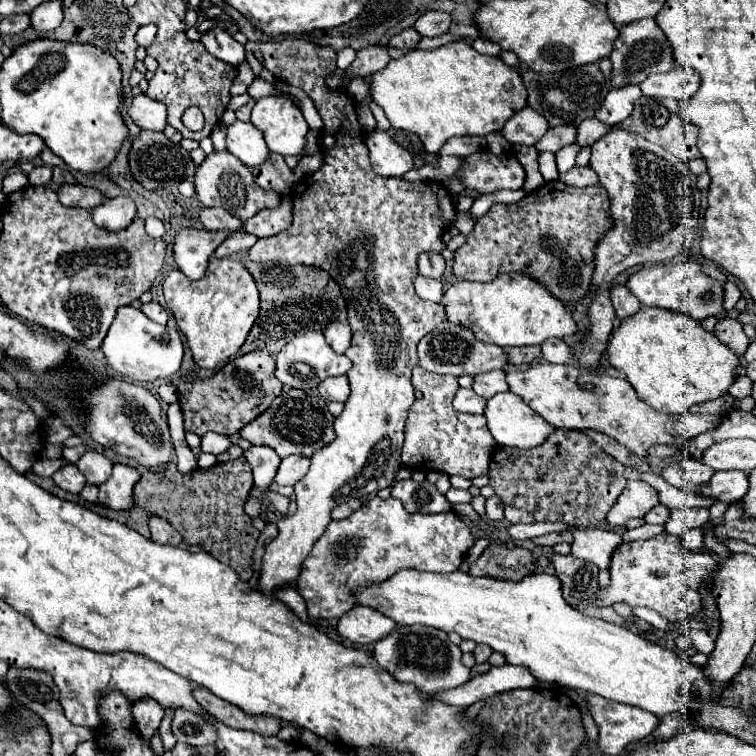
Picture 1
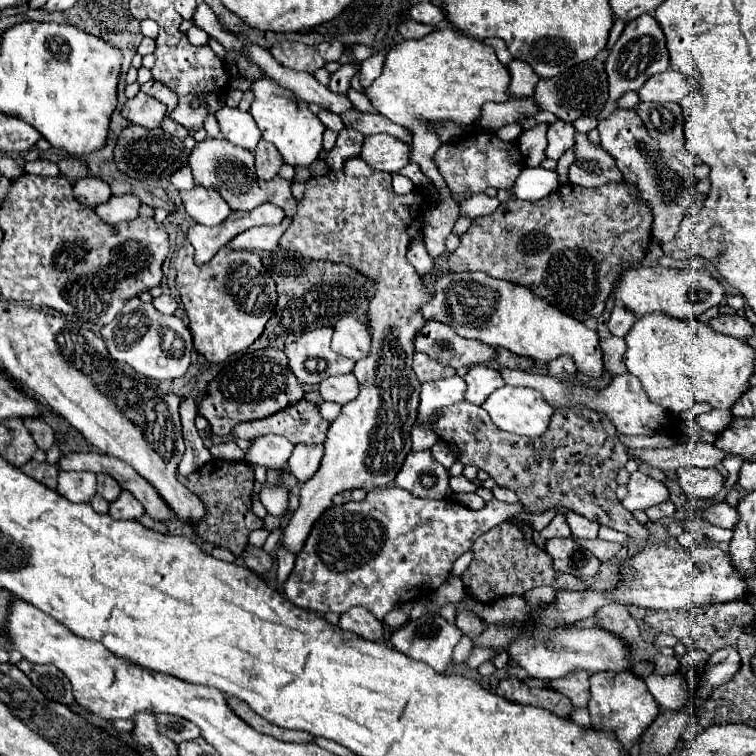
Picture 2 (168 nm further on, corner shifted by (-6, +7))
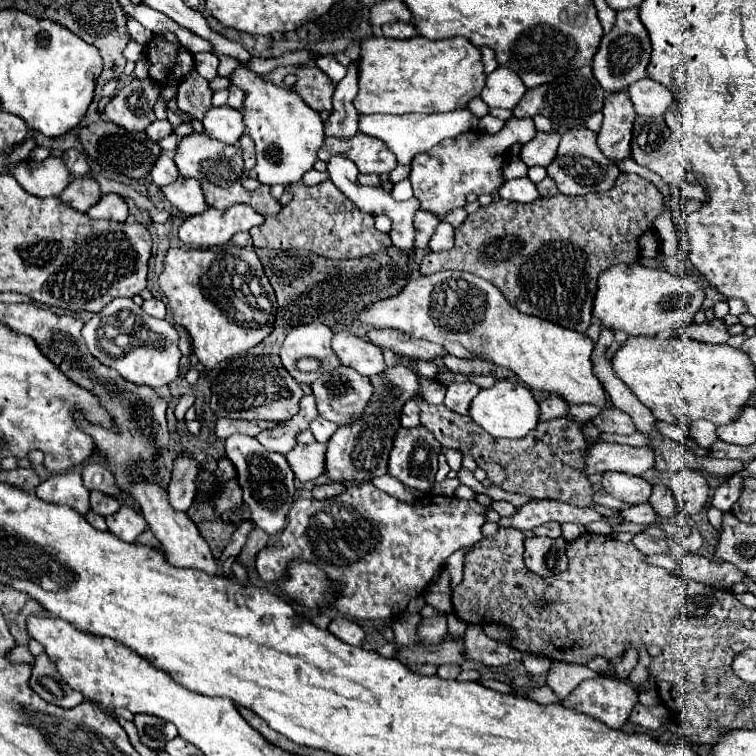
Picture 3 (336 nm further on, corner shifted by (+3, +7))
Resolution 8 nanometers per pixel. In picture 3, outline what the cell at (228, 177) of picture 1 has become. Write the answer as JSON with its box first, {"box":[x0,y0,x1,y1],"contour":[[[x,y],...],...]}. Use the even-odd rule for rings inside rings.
{"box":[174,132,282,216],"contour":[[[194,132],[194,134],[180,140],[174,162],[178,166],[178,172],[184,178],[194,178],[194,180],[200,182],[200,186],[204,190],[204,196],[206,196],[206,204],[212,206],[212,208],[226,210],[226,208],[242,202],[242,204],[250,204],[262,216],[280,214],[280,210],[282,210],[280,202],[270,194],[268,184],[260,184],[260,188],[256,188],[254,192],[244,190],[244,186],[242,186],[244,160],[242,160],[242,154],[240,154],[238,146],[224,144],[224,142],[214,140],[214,138],[206,136],[206,134],[196,134]]]}

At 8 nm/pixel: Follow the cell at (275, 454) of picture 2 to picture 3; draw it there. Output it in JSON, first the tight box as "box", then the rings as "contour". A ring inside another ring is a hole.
{"box":[258,396,316,454],"contour":[[[304,396],[300,400],[300,412],[296,416],[292,416],[288,422],[284,422],[282,426],[274,428],[274,430],[264,430],[262,434],[258,434],[258,442],[272,452],[280,452],[280,454],[288,454],[294,446],[296,446],[296,434],[304,428],[308,428],[308,424],[312,422],[312,418],[316,418],[316,404],[312,396]]]}

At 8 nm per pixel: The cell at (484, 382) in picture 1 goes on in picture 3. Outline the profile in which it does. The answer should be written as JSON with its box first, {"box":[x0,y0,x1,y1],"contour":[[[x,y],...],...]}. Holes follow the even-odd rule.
{"box":[444,380,480,414],"contour":[[[466,380],[466,382],[454,382],[454,384],[450,384],[448,390],[446,390],[444,404],[446,404],[450,410],[458,412],[458,414],[468,414],[470,402],[472,402],[472,398],[474,398],[478,392],[480,392],[480,388],[478,388],[474,382],[470,382],[470,380]]]}

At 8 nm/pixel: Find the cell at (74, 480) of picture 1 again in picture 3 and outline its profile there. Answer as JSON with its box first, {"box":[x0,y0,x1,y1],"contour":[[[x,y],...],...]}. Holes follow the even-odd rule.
{"box":[36,472,90,514],"contour":[[[78,472],[54,474],[36,488],[36,496],[46,502],[58,502],[76,508],[80,514],[90,510],[90,492]]]}

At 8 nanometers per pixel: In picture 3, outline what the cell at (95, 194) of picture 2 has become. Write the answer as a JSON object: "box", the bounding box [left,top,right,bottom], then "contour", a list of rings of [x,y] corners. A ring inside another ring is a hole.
{"box":[60,178,102,212],"contour":[[[76,178],[60,194],[60,198],[78,212],[86,212],[100,200],[100,196],[102,196],[100,186],[92,178]]]}

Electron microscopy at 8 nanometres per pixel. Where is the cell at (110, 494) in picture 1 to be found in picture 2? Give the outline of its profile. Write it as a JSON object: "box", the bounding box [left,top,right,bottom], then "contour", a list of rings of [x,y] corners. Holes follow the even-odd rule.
{"box":[109,492,145,520],"contour":[[[121,492],[121,498],[117,498],[115,504],[111,504],[109,516],[115,520],[139,520],[145,514],[145,508],[135,500],[129,498],[129,494]]]}

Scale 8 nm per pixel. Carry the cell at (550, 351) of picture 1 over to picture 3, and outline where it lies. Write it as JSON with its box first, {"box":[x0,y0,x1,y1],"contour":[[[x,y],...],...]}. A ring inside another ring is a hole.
{"box":[540,394,568,420],"contour":[[[548,394],[546,400],[540,402],[540,420],[552,420],[568,412],[568,402],[560,398],[560,394]]]}

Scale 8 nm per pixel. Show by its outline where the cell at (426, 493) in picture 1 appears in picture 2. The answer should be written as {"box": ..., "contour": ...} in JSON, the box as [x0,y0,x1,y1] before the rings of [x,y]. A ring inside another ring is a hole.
{"box":[395,450,449,498],"contour":[[[431,450],[409,452],[403,468],[399,470],[395,484],[409,490],[417,498],[447,498],[449,470],[443,468],[431,454]]]}

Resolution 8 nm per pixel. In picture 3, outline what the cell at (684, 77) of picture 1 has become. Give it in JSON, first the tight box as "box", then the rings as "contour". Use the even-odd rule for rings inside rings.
{"box":[628,78,674,116],"contour":[[[652,78],[634,82],[628,88],[628,94],[634,104],[636,114],[640,116],[662,116],[674,100],[674,94]]]}

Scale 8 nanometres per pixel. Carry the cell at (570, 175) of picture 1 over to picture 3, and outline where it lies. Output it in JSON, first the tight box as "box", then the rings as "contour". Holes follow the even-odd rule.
{"box":[546,128,620,196],"contour":[[[588,128],[564,132],[560,146],[558,146],[558,154],[546,170],[548,170],[548,176],[552,176],[556,180],[558,190],[562,194],[570,194],[570,196],[582,196],[582,194],[590,194],[590,192],[610,190],[614,186],[616,178],[620,176],[618,166],[600,152],[600,148],[596,146],[596,134]]]}

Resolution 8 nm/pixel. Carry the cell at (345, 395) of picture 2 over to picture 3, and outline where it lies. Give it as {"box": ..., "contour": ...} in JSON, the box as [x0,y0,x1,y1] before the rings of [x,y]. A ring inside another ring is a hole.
{"box":[310,366,372,426],"contour":[[[338,366],[336,370],[322,374],[310,386],[316,398],[318,414],[338,426],[350,424],[372,396],[370,380],[346,366]]]}

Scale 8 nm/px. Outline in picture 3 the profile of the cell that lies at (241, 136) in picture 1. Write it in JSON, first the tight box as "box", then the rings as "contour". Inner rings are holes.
{"box":[202,106,244,144],"contour":[[[220,106],[220,108],[210,108],[204,114],[202,120],[206,134],[224,142],[224,144],[236,144],[244,136],[244,122],[242,122],[242,112],[230,108],[230,106]]]}

